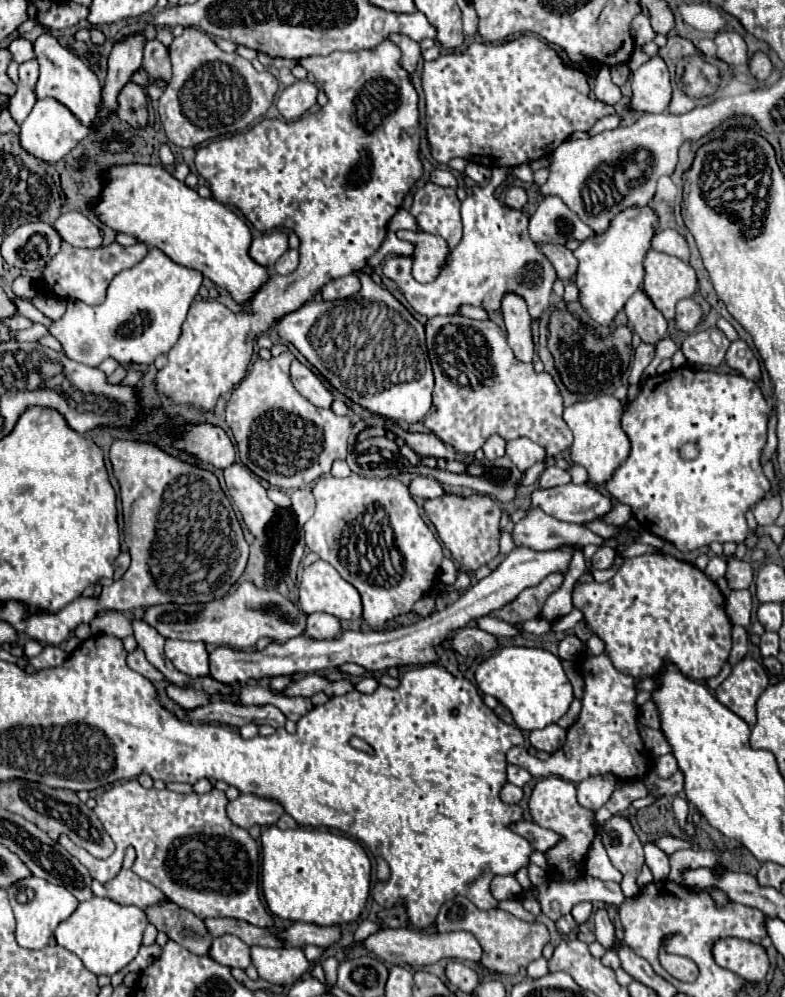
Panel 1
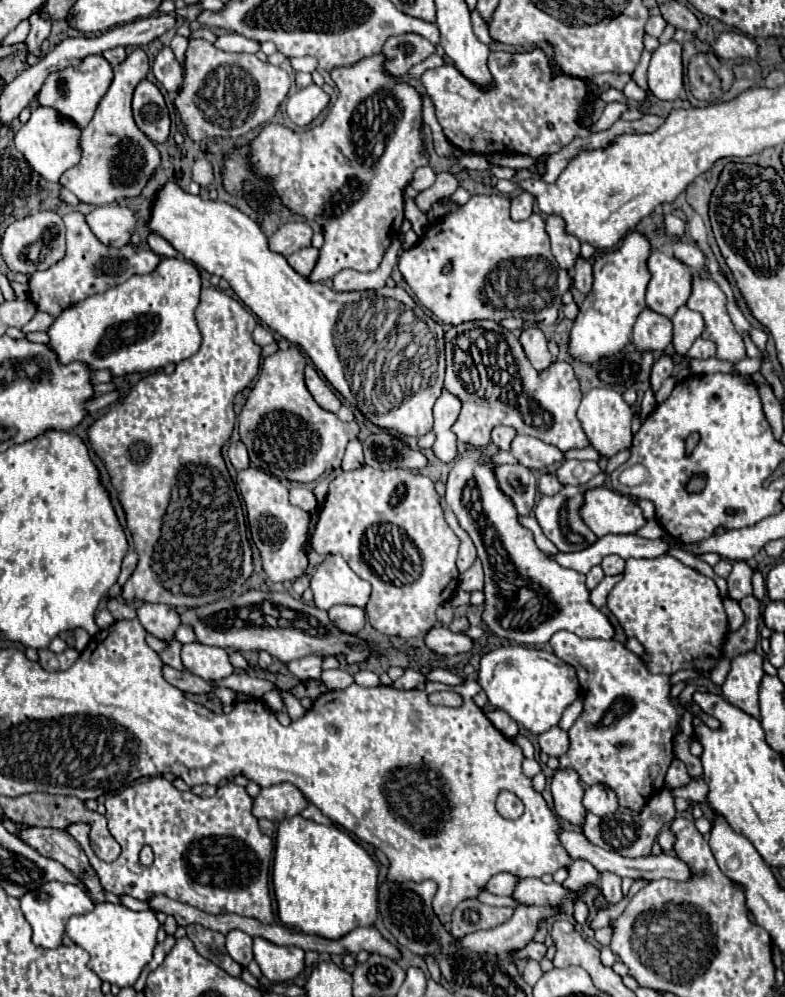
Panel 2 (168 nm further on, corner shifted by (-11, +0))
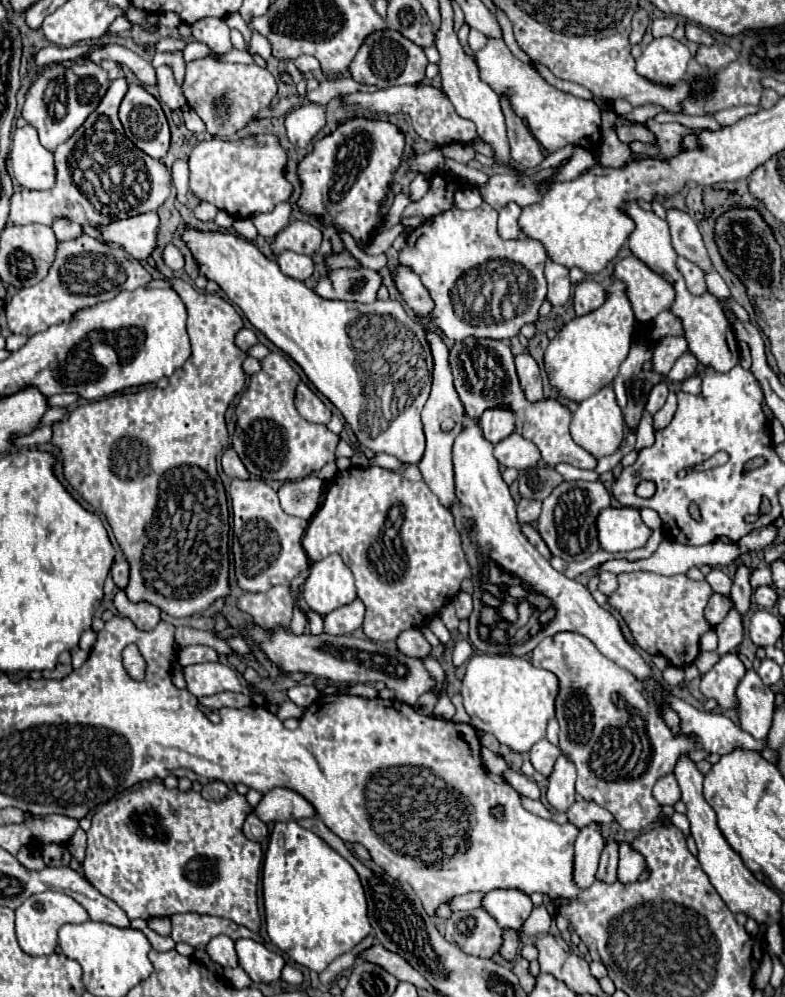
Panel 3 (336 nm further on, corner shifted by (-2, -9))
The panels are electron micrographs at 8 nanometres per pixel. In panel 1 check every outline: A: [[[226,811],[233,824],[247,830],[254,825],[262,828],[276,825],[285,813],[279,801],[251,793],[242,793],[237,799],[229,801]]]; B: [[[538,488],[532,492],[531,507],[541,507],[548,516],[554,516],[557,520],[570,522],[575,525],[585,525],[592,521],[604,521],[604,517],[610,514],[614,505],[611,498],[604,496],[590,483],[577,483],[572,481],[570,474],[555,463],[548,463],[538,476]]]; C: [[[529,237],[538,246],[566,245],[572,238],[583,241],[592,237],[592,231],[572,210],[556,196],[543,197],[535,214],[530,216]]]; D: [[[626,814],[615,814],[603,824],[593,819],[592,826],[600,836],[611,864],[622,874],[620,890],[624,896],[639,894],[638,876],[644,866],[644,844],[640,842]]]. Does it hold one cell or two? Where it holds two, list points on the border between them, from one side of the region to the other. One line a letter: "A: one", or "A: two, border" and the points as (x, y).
A: one
B: two, border (572, 481), (550, 488), (537, 488)
C: one
D: one

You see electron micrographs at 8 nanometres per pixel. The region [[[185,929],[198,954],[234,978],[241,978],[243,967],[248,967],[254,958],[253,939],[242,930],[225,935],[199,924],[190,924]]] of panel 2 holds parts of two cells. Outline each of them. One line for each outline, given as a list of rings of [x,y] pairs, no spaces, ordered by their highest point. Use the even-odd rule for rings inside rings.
[[[190,924],[185,929],[198,954],[225,970],[230,976],[242,977],[243,966],[235,962],[226,951],[225,934],[206,929],[199,924]]]
[[[232,930],[225,935],[225,946],[232,959],[243,967],[248,967],[254,958],[253,939],[242,930]]]

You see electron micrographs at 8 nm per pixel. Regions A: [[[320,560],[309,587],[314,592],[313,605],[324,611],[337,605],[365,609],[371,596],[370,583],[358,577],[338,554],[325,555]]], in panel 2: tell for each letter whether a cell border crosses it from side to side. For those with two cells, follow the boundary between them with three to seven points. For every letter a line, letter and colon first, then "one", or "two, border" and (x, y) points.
A: one

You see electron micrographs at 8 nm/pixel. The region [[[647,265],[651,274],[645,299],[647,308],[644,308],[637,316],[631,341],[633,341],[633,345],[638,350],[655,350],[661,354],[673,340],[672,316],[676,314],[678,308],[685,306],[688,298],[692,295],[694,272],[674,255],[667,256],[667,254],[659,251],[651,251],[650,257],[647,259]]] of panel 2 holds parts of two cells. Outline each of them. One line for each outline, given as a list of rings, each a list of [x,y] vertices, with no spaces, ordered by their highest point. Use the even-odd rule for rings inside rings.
[[[651,251],[647,259],[650,269],[651,280],[647,286],[646,304],[647,308],[672,319],[678,308],[685,306],[688,298],[692,295],[693,271],[684,262],[673,256],[667,256],[659,251]]]
[[[644,308],[633,326],[631,341],[638,350],[655,350],[661,354],[672,342],[673,332],[670,318]]]

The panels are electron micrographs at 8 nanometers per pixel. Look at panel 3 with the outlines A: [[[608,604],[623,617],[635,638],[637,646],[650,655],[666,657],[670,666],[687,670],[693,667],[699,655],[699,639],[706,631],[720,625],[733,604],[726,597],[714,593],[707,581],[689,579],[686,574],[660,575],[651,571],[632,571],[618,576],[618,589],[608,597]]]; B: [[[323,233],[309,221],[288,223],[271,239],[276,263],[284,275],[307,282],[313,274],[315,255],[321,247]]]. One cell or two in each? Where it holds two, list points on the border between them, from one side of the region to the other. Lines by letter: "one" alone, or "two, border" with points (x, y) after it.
A: two, border (714, 593), (708, 599), (703, 609), (704, 619), (712, 627)
B: two, border (275, 257), (282, 250), (286, 249), (314, 257)

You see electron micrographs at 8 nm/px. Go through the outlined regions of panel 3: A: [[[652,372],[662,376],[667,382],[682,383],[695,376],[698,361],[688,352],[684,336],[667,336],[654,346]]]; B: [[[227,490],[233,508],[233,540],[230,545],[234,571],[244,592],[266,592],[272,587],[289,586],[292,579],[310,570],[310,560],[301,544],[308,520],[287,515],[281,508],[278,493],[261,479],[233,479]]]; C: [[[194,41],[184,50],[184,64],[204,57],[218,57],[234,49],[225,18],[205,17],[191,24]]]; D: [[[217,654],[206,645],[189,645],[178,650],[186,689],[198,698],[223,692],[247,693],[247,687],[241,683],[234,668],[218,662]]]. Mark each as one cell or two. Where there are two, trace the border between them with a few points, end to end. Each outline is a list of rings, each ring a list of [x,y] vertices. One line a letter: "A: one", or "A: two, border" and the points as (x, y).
A: two, border (688, 352), (685, 352), (670, 367), (665, 377)
B: one
C: two, border (194, 41), (202, 42), (215, 56)
D: two, border (217, 662), (205, 661), (189, 664), (182, 668)

